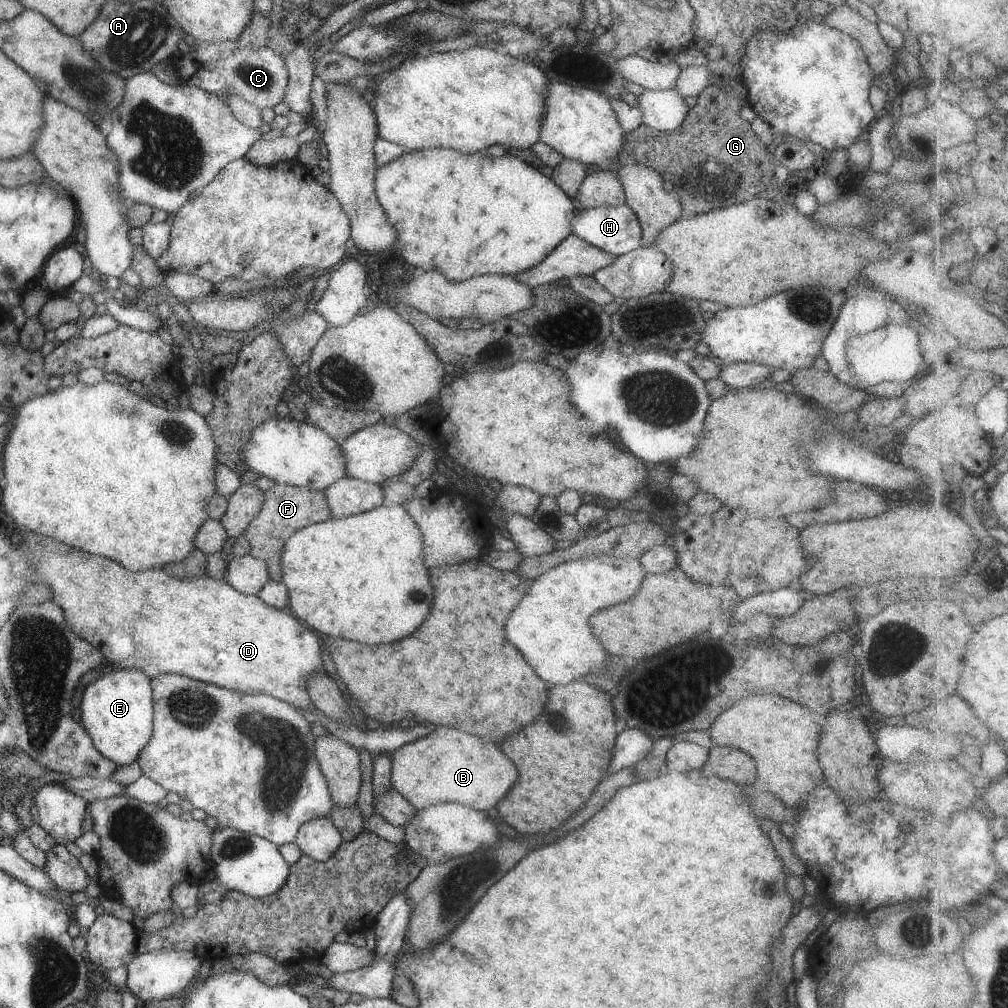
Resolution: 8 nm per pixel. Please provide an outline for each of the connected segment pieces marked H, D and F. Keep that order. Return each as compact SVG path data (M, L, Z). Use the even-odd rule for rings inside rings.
M625 204L582 209L576 211L570 222L570 234L612 255L622 255L641 246L641 233L638 218Z
M35 536L35 540L25 543L32 552L32 559L36 564L37 582L47 585L50 590L49 602L56 604L63 613L69 628L83 640L86 640L93 648L98 648L104 656L105 661L119 664L121 669L139 669L149 678L161 675L163 673L173 672L175 675L183 674L193 680L201 680L207 684L215 684L221 688L229 690L239 690L243 694L266 694L283 701L299 711L311 711L314 704L310 701L306 691L306 683L317 673L325 674L321 667L322 638L312 631L305 623L302 623L297 617L294 617L287 609L281 610L265 604L257 595L244 595L237 592L229 583L223 579L213 579L205 575L191 575L178 580L171 578L169 573L162 568L155 567L143 572L129 572L119 563L111 562L107 558L92 554L85 554L85 551L67 546L66 544L54 541L50 537L41 538Z
M275 483L270 489L264 491L264 501L259 512L243 532L250 546L248 554L262 560L266 564L269 578L280 582L283 579L280 554L287 538L301 527L331 519L330 514L323 491L310 491L303 487Z

